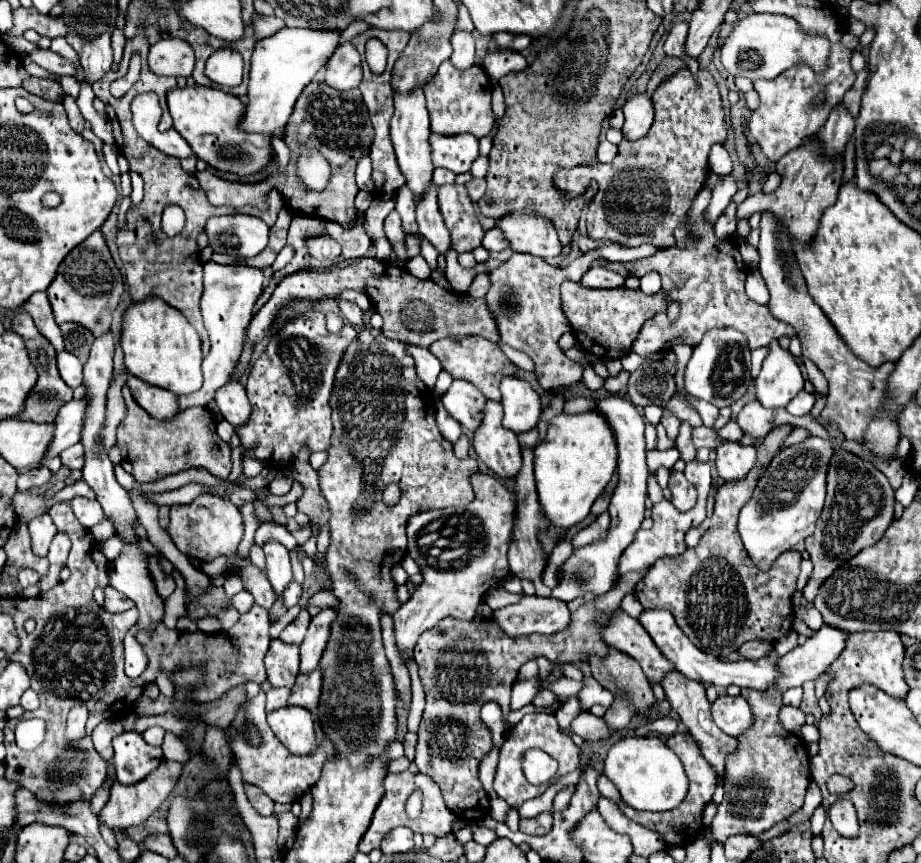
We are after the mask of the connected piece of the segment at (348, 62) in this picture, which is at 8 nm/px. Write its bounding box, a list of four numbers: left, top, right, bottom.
[324,43,362,91]

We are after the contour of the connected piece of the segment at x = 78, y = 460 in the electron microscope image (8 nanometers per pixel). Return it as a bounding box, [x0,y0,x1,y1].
[60,443,84,471]

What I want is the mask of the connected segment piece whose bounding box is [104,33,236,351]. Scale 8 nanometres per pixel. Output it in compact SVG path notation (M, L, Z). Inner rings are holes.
M140 33L136 39L126 43L124 49L124 59L120 63L120 69L116 73L112 73L112 77L108 79L108 83L114 79L120 79L126 75L128 65L130 65L130 57L134 53L138 53L142 57L142 71L140 71L140 79L138 83L122 97L116 99L110 93L104 91L104 103L106 109L112 113L112 125L114 125L114 139L116 145L120 149L120 153L128 159L130 169L136 169L138 175L144 179L144 201L140 203L138 209L128 211L128 219L124 229L118 233L118 251L120 251L120 259L124 263L126 269L126 285L130 291L132 301L144 301L148 297L158 297L164 299L170 307L178 309L188 321L190 325L200 333L202 339L202 351L210 351L210 341L208 341L208 333L202 325L202 315L200 315L200 295L202 295L202 265L198 261L198 245L196 245L196 237L198 233L204 229L204 223L208 221L208 217L212 215L230 215L236 213L236 209L232 207L214 207L208 203L204 191L194 189L192 185L198 185L196 177L186 173L180 167L178 159L172 159L168 155L160 155L160 151L156 151L154 147L150 147L144 139L138 137L136 129L132 127L132 113L130 113L130 103L136 95L140 93L156 93L160 99L160 105L164 109L160 127L172 127L172 117L168 113L166 107L166 93L172 91L176 87L176 79L160 79L158 75L152 75L152 71L148 71L148 63L146 63L146 55L148 55L148 43L144 33ZM168 205L180 205L184 209L186 215L186 225L182 229L180 235L176 237L168 237L166 233L162 233L162 211Z

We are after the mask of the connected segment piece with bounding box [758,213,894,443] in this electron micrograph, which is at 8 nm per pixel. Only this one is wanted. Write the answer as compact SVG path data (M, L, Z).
M770 213L762 215L760 231L762 233L760 233L760 243L758 243L758 251L760 251L758 269L770 289L768 309L772 311L772 315L776 315L776 319L790 323L796 329L796 333L802 337L800 343L802 343L804 357L812 359L816 363L816 367L820 367L824 377L830 381L826 405L816 421L822 427L834 423L846 439L860 443L860 435L864 433L864 427L868 427L868 419L872 419L872 415L876 415L876 407L880 407L880 399L884 399L884 383L888 381L888 375L892 373L894 365L884 365L884 367L872 369L866 363L860 363L860 359L856 359L848 351L848 347L844 347L844 341L840 339L840 335L836 335L836 329L828 323L828 317L820 311L820 307L816 307L816 303L812 303L812 297L806 291L806 283L798 269L794 255L788 257L792 275L788 277L788 273L784 271L782 255L778 253L778 245L782 243L784 247L790 247L790 241L788 241L786 233L778 233L778 223Z

